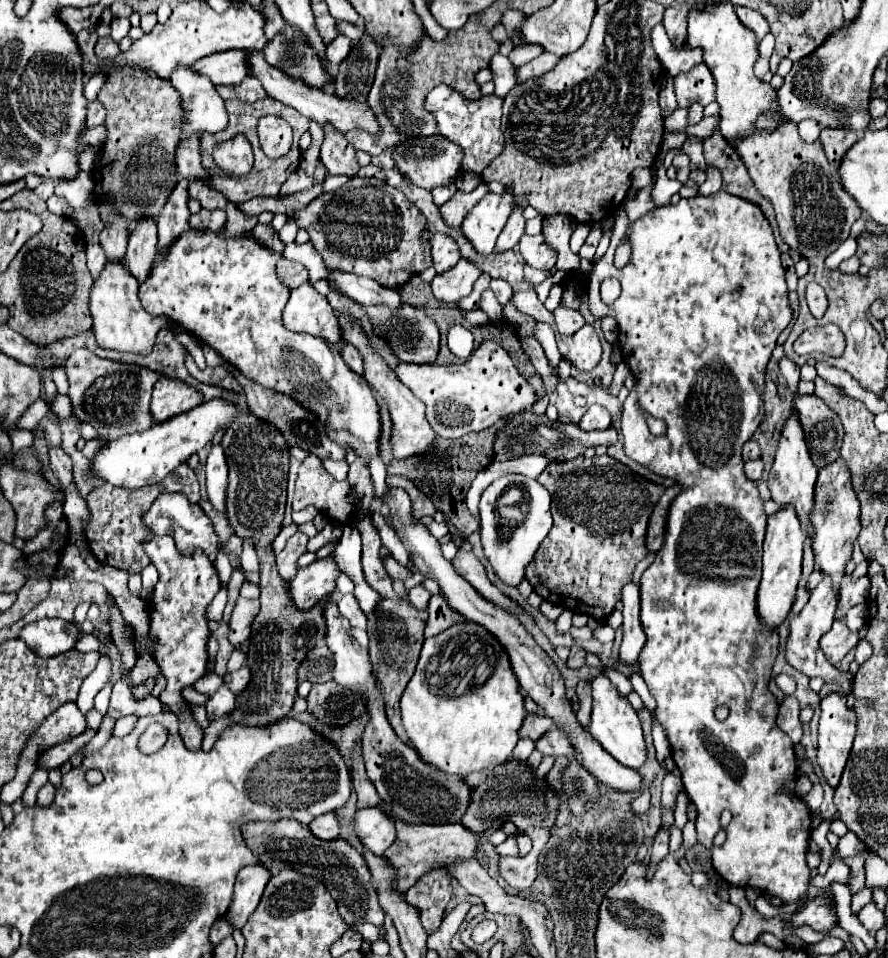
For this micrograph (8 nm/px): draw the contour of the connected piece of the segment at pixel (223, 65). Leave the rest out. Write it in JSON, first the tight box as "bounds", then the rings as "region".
{"bounds":[192,49,248,85],"region":[[[234,49],[226,53],[212,53],[192,65],[196,73],[210,77],[214,85],[234,85],[248,77],[248,57],[244,51]]]}

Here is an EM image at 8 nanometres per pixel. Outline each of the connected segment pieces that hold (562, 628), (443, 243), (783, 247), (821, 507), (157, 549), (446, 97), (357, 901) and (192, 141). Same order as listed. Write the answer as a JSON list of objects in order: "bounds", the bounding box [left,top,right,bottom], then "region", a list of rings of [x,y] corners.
[{"bounds":[556,609,573,633],"region":[[[564,609],[559,618],[556,621],[556,627],[558,632],[560,633],[568,633],[570,631],[570,628],[572,626],[572,617],[573,617],[572,611],[569,609]]]},{"bounds":[430,233,460,273],"region":[[[436,233],[436,235],[432,235],[430,243],[432,243],[432,265],[434,265],[436,273],[446,273],[450,267],[454,267],[458,263],[460,253],[458,253],[456,243],[450,237]]]},{"bounds":[704,131,789,253],"region":[[[718,131],[712,137],[704,139],[704,159],[706,159],[706,165],[716,167],[722,173],[722,189],[726,193],[752,201],[754,205],[758,205],[762,209],[764,217],[768,219],[768,223],[772,227],[778,249],[781,253],[787,252],[789,247],[780,236],[774,211],[772,211],[772,203],[756,191],[756,187],[746,171],[746,165],[738,157],[736,149],[730,147]]]},{"bounds":[810,457,860,587],"region":[[[840,457],[834,463],[828,463],[820,469],[820,475],[816,481],[814,511],[810,515],[810,521],[816,529],[812,549],[816,555],[816,561],[822,567],[822,575],[830,577],[834,587],[840,587],[840,583],[846,575],[844,567],[852,555],[852,543],[856,541],[856,537],[860,533],[860,503],[852,489],[850,469]]]},{"bounds":[144,537,220,751],"region":[[[154,537],[144,545],[144,549],[160,573],[154,599],[150,599],[150,633],[158,639],[154,657],[167,681],[159,700],[177,716],[179,733],[186,747],[195,751],[201,748],[204,730],[192,718],[190,705],[180,694],[184,687],[192,685],[206,671],[206,641],[210,631],[204,611],[220,591],[218,573],[204,553],[194,553],[192,557],[180,555],[172,537]]]},{"bounds":[424,85,504,175],"region":[[[438,85],[434,87],[426,101],[424,101],[424,109],[428,113],[434,115],[436,123],[438,123],[438,133],[456,143],[462,153],[462,167],[460,171],[472,171],[476,175],[482,173],[482,169],[486,165],[490,165],[490,161],[494,161],[494,157],[498,157],[504,149],[504,135],[500,129],[500,117],[502,117],[502,99],[496,95],[490,97],[482,97],[478,101],[468,101],[462,99],[462,95],[458,95],[454,89],[448,89],[446,85]]]},{"bounds":[242,819,384,929],"region":[[[282,819],[282,821],[250,821],[242,825],[242,837],[246,845],[252,849],[252,853],[258,857],[258,861],[270,871],[278,873],[282,869],[294,869],[306,875],[312,875],[320,879],[332,897],[338,901],[338,911],[342,919],[352,925],[360,921],[370,921],[378,929],[384,927],[384,911],[378,905],[376,889],[370,883],[372,875],[368,871],[368,865],[364,857],[346,841],[334,839],[334,841],[318,841],[306,825],[294,821],[294,819]]]},{"bounds":[176,137,208,183],"region":[[[190,137],[188,141],[182,141],[178,145],[178,153],[176,153],[176,167],[178,173],[184,179],[202,179],[208,183],[208,173],[202,167],[202,159],[200,159],[200,149],[198,149],[198,137]]]}]

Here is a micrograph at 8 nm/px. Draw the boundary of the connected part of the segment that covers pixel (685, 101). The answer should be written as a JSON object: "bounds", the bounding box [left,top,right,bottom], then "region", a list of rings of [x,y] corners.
{"bounds":[674,63,716,107],"region":[[[700,63],[692,67],[688,73],[680,73],[674,77],[674,91],[680,107],[688,107],[692,103],[708,105],[716,101],[714,97],[714,77],[710,77],[710,69]]]}

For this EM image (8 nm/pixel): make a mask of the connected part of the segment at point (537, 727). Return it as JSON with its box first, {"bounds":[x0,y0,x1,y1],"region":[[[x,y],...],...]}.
{"bounds":[518,713,554,741],"region":[[[534,713],[534,715],[526,715],[526,721],[522,723],[522,729],[518,731],[520,737],[530,737],[532,741],[536,741],[542,733],[546,733],[550,727],[554,725],[554,721],[550,721],[550,717],[546,717],[544,713]]]}

